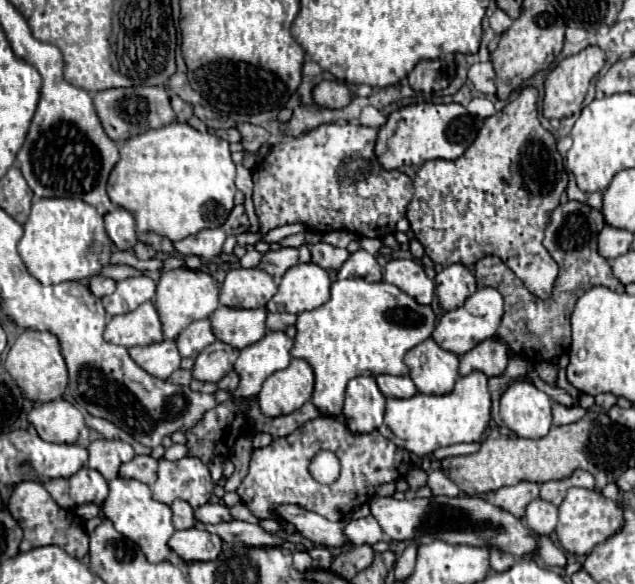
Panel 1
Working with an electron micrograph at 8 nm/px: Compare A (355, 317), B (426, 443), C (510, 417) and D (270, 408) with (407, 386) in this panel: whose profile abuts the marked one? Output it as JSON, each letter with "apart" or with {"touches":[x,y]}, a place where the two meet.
{"A":{"touches":[391,374]},"B":{"touches":[402,398]},"C":"apart","D":"apart"}

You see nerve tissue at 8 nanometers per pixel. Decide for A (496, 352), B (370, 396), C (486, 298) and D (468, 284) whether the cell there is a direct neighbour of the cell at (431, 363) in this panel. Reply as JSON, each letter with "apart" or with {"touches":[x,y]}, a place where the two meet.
{"A":{"touches":[458,367]},"B":"apart","C":{"touches":[444,349]},"D":"apart"}

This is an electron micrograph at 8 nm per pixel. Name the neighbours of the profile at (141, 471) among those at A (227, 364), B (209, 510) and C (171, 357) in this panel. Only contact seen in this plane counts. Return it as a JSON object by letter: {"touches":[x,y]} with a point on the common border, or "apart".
{"A":"apart","B":"apart","C":"apart"}

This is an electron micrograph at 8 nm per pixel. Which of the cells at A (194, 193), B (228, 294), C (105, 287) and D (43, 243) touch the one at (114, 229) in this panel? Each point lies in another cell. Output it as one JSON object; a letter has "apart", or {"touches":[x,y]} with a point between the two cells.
{"A":{"touches":[131,214]},"B":"apart","C":"apart","D":{"touches":[109,237]}}

